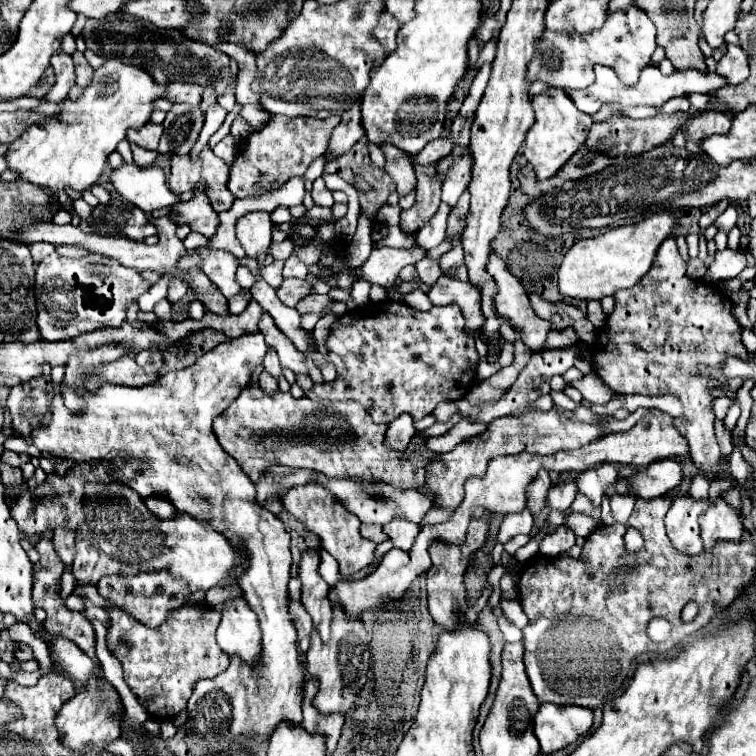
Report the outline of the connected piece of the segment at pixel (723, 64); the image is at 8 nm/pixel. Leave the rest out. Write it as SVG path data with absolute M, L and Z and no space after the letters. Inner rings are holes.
M727 45L725 55L717 61L717 73L727 79L729 85L739 85L749 77L747 53L737 45Z

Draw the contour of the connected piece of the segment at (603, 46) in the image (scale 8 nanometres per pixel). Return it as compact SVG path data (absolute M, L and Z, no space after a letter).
M629 5L609 17L605 27L595 33L547 33L543 31L543 41L539 41L539 57L543 67L551 73L557 73L557 87L587 87L593 81L593 65L609 65L615 69L621 81L635 83L639 81L639 73L649 65L651 53L655 51L655 25L651 19L637 7Z

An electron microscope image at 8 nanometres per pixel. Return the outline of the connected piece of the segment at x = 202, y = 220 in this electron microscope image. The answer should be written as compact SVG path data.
M197 193L195 199L177 201L175 205L171 205L167 217L177 227L187 225L191 231L197 231L205 237L211 237L217 227L217 213L211 209L207 197L203 197L201 193Z

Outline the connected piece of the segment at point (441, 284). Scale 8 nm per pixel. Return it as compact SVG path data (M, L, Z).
M441 275L437 283L429 289L427 297L433 305L459 305L465 317L465 333L469 337L477 337L475 333L483 325L483 313L479 313L479 291L471 283Z

